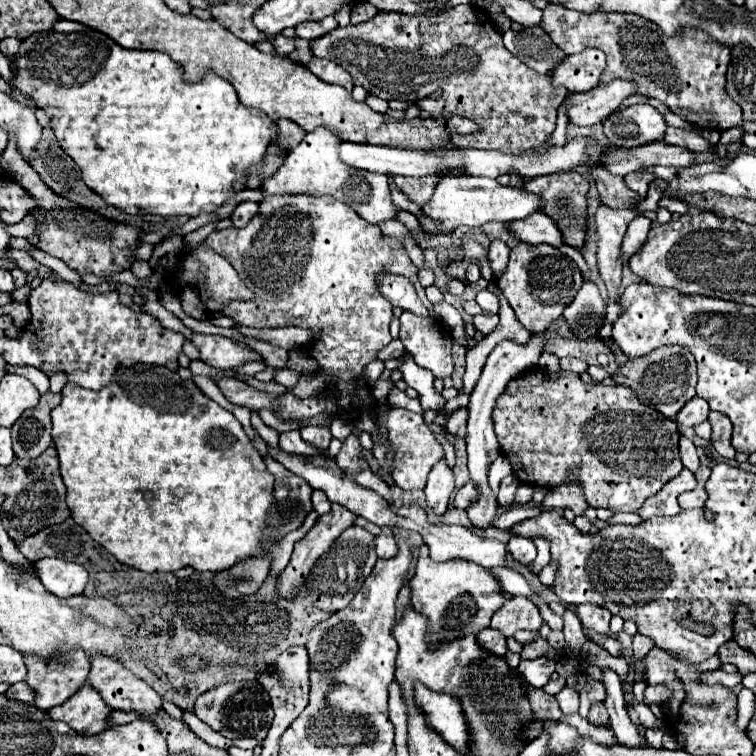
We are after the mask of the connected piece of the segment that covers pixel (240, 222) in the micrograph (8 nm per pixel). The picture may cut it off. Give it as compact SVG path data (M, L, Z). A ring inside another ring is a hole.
M243 202L239 204L233 214L231 214L231 222L233 222L233 228L243 228L247 226L247 222L257 214L259 210L259 204L257 202Z

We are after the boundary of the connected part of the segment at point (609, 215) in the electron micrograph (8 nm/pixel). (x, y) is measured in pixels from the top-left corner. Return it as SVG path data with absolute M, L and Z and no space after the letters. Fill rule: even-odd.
M601 206L595 214L599 234L599 274L607 286L607 322L615 324L621 316L621 244L629 222L639 216L639 210L613 210Z

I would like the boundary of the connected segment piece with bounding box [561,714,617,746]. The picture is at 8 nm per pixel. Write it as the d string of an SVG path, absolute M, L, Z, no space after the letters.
M579 714L563 716L561 720L563 720L563 722L567 722L567 724L573 724L573 726L579 730L579 734L583 734L583 736L591 738L591 740L593 740L593 742L597 742L597 744L603 744L603 746L607 746L607 744L617 744L617 738L615 738L615 734L613 734L613 730L611 730L611 728L593 726L593 724L589 724L589 722L587 722L587 718L581 718Z

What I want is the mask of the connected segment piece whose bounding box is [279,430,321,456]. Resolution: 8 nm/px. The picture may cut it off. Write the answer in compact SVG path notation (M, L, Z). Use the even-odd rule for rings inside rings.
M291 430L291 432L283 432L279 436L279 446L285 450L285 452L291 452L291 454L307 454L307 456L315 456L315 454L321 454L319 450L311 448L309 444L303 442L299 430Z

